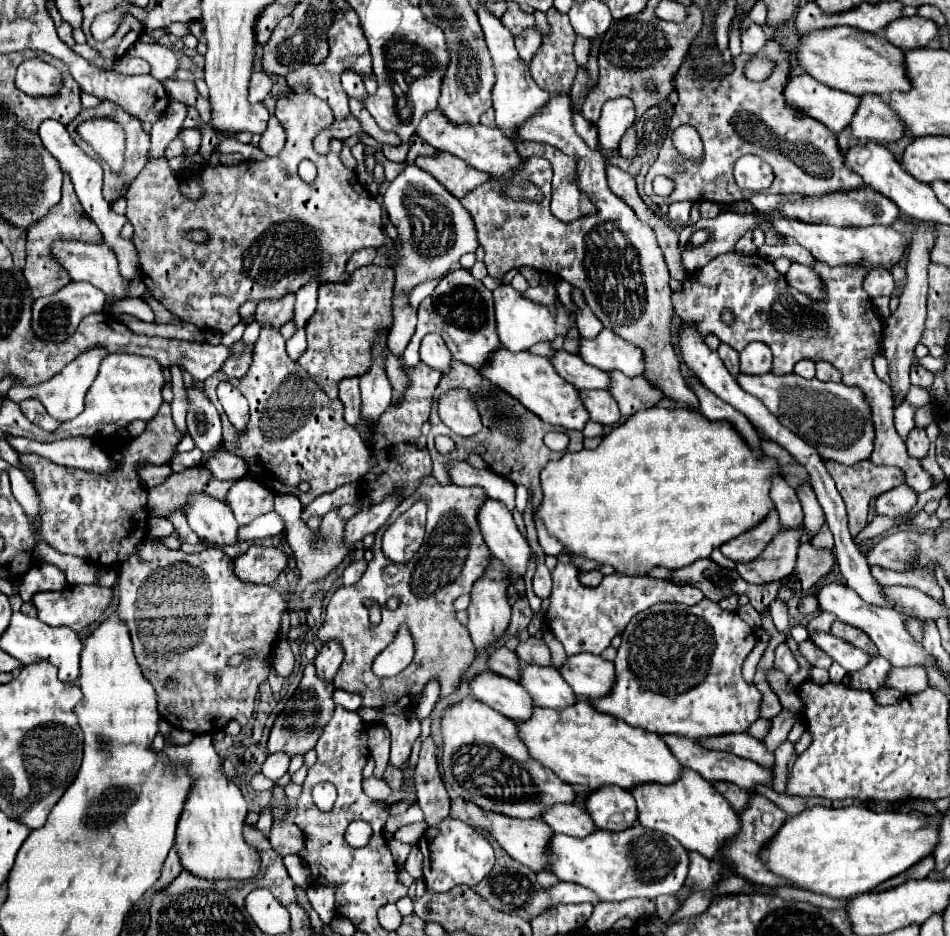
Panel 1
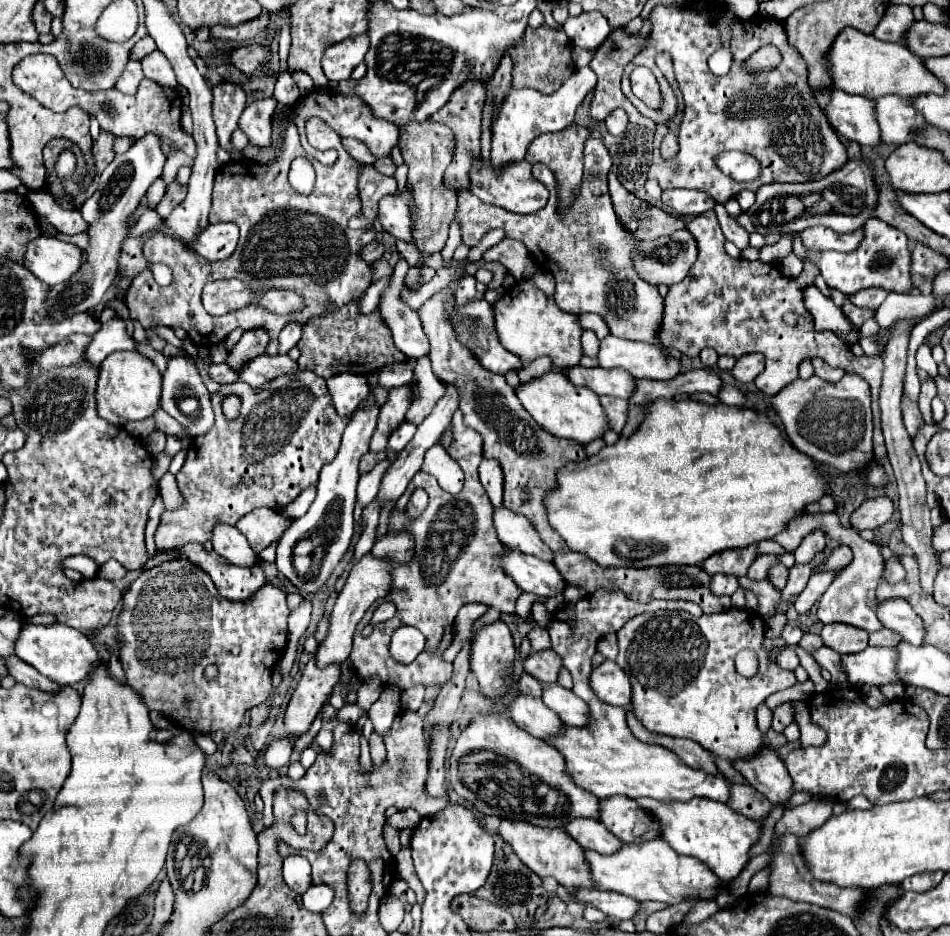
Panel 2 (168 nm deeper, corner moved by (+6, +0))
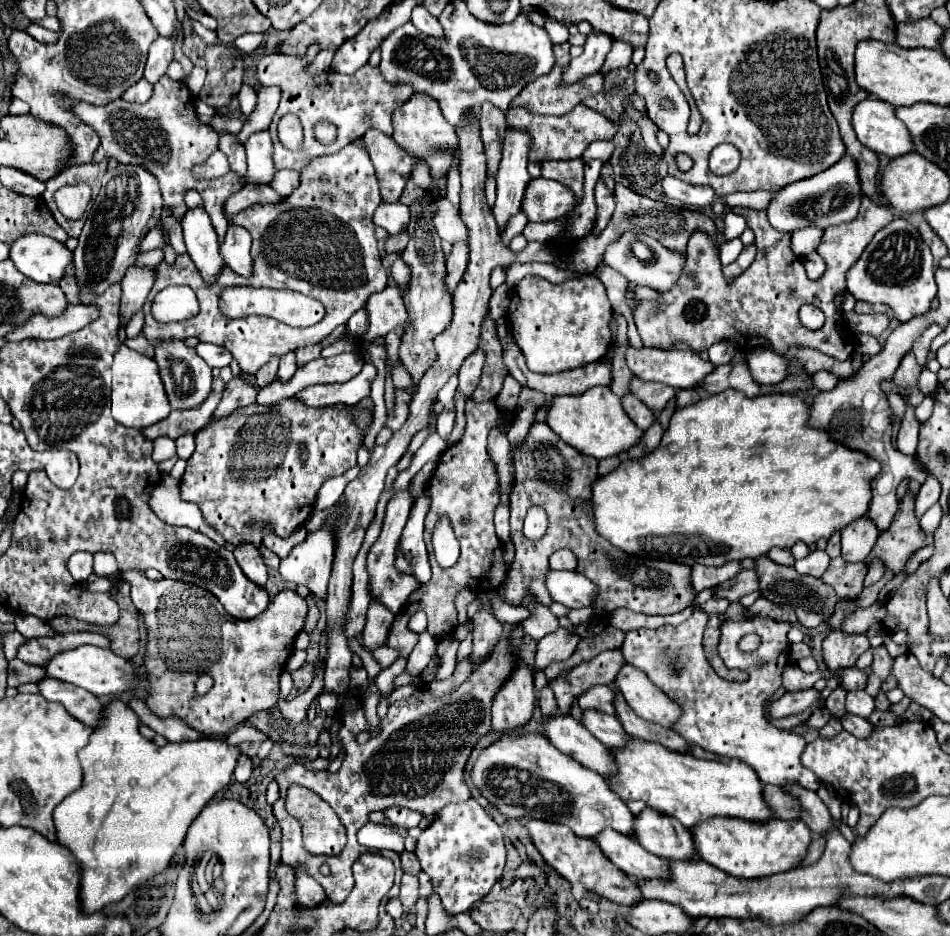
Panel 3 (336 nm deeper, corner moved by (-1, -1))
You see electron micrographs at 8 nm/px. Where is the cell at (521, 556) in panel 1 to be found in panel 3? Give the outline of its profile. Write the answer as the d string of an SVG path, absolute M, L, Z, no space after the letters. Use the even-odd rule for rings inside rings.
M550 570L546 586L554 602L560 602L568 608L592 606L600 592L594 582L588 582L584 574L578 574L574 570Z

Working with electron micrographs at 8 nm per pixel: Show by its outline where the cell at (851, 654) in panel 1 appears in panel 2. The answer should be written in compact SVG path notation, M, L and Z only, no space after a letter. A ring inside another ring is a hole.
M867 647L861 653L841 655L843 671L849 683L855 685L885 685L901 681L895 673L897 651L891 647Z

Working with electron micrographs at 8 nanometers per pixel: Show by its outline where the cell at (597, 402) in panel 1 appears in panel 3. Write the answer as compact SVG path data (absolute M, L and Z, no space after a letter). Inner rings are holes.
M632 394L622 398L622 406L624 406L626 414L632 418L632 422L634 422L636 426L640 426L642 430L648 430L648 428L654 424L654 420L656 420L656 414L654 414L642 400L638 400L638 398L632 396Z

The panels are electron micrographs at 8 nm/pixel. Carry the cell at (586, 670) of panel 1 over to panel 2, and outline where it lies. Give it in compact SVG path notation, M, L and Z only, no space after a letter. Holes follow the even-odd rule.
M603 661L593 667L589 685L599 701L629 709L629 679L615 661Z

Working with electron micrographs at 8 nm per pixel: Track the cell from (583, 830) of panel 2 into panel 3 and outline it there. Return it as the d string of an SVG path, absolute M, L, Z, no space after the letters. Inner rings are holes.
M604 830L600 838L594 838L602 852L628 876L638 882L646 880L670 880L670 864L668 860L646 852L634 838L624 838L624 834L616 834L614 830Z

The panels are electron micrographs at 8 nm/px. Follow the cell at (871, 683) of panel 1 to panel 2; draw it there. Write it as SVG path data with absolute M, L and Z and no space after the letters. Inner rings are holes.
M889 683L889 685L881 685L879 687L881 693L889 699L889 701L895 701L895 699L903 699L905 695L905 687L899 685L899 683Z

